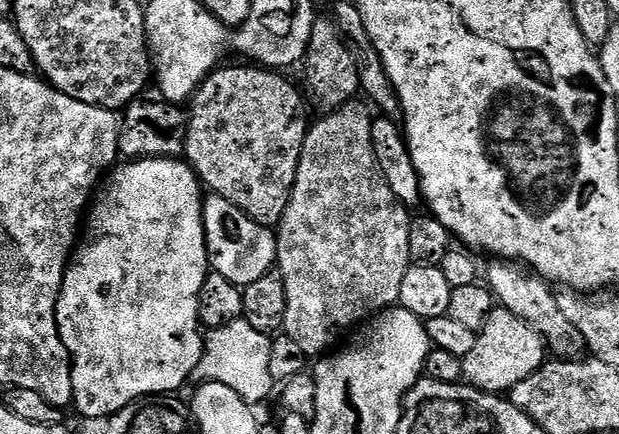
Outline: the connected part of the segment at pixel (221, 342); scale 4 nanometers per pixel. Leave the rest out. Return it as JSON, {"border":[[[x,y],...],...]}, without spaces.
{"border":[[[238,321],[225,324],[225,328],[217,328],[206,335],[203,343],[203,355],[193,368],[191,382],[200,384],[216,381],[233,388],[252,408],[258,407],[276,389],[277,384],[273,376],[269,376],[269,352],[271,351],[271,338],[266,334],[257,332],[248,322]]]}

